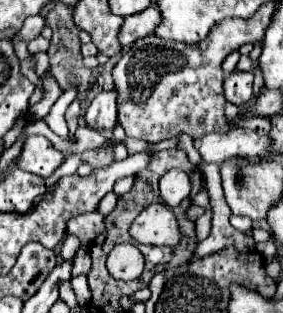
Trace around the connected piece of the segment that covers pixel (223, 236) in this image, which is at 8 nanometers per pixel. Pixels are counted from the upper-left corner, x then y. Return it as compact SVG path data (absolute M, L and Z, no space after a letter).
M204 163L202 165L204 177L206 177L206 189L208 189L208 197L210 197L210 205L212 205L212 231L210 235L198 243L198 251L196 251L196 259L204 257L204 255L212 255L214 251L220 251L222 247L234 245L238 247L238 251L250 251L254 249L254 239L238 229L234 229L228 223L230 217L230 207L222 195L222 185L220 185L220 171L218 165L214 163Z

